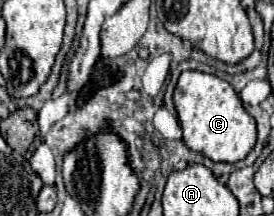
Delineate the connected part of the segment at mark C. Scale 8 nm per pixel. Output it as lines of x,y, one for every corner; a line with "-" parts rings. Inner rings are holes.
183,71
173,93
173,101
183,129
183,141
189,149
207,155
215,163
235,163
245,159
255,147
255,119
245,111
239,95
225,79
203,71

